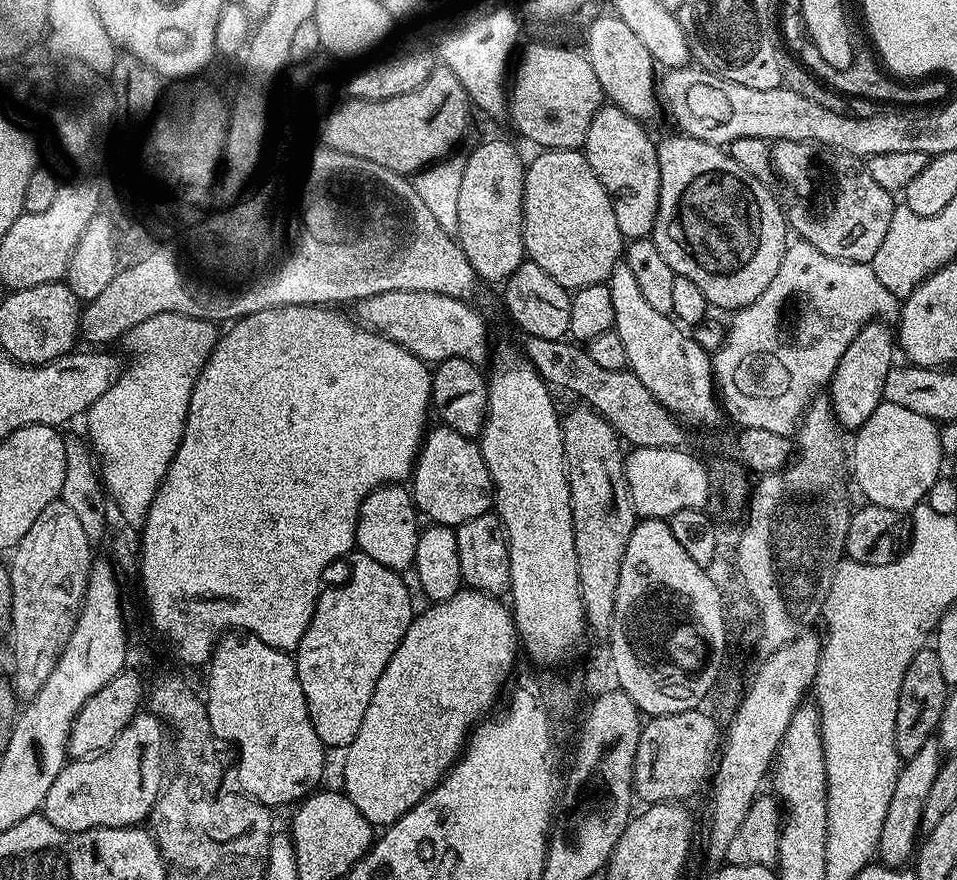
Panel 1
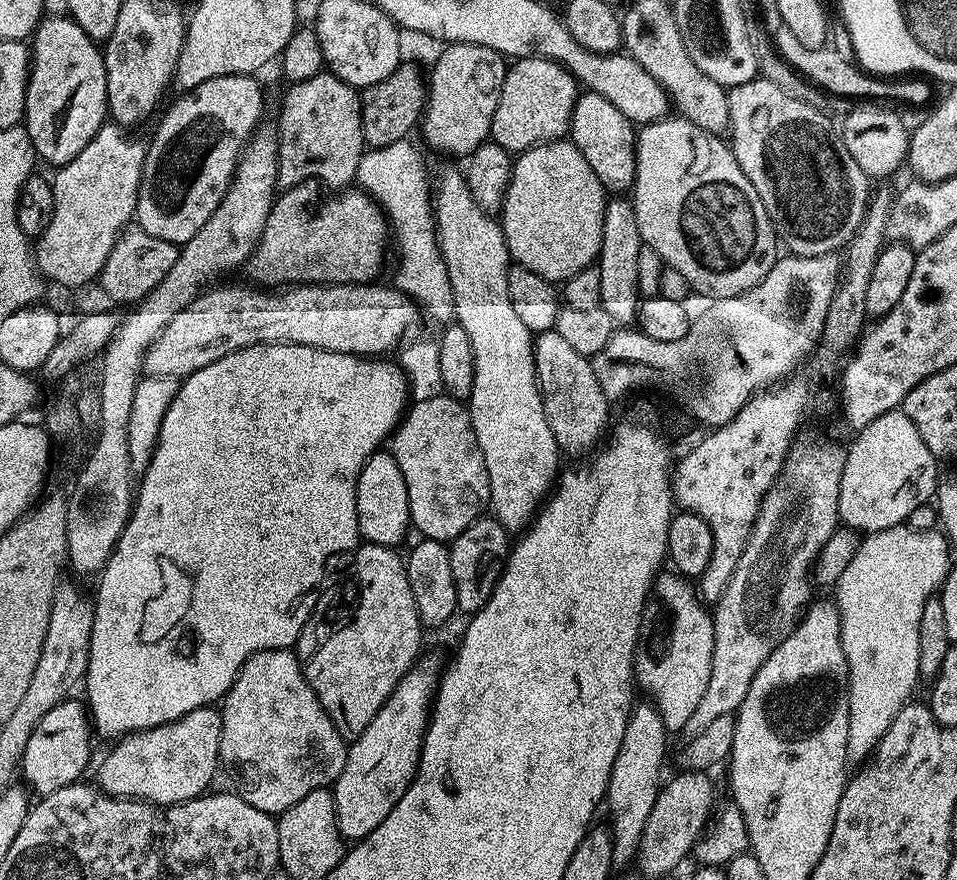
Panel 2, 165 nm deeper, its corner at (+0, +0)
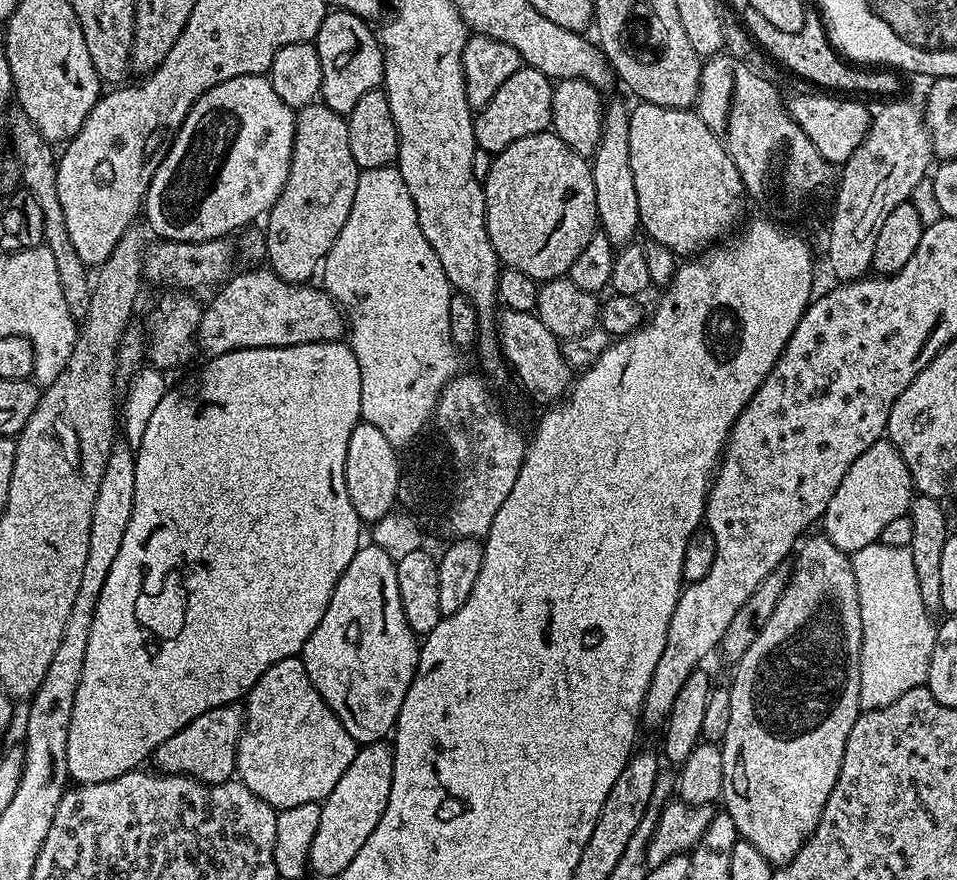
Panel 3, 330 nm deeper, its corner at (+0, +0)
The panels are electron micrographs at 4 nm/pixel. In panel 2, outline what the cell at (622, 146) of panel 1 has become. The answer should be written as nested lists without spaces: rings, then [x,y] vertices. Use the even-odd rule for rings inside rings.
[[[585,91],[583,94],[577,95],[576,105],[572,111],[570,139],[578,150],[582,150],[582,158],[586,158],[586,162],[590,162],[590,170],[594,170],[594,174],[598,174],[602,186],[609,193],[627,193],[632,185],[636,183],[637,135],[637,129],[634,127],[632,121],[626,118],[626,114],[622,114],[622,110],[617,110],[610,102],[606,102],[606,98],[602,98],[590,91]]]

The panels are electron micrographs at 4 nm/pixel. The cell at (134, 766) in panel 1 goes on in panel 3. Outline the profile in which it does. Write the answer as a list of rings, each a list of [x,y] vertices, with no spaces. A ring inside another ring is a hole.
[[[239,703],[218,706],[206,710],[206,714],[198,714],[198,718],[156,748],[155,767],[169,776],[191,776],[204,784],[225,784],[236,776],[236,751],[244,732],[245,715],[245,709]]]

